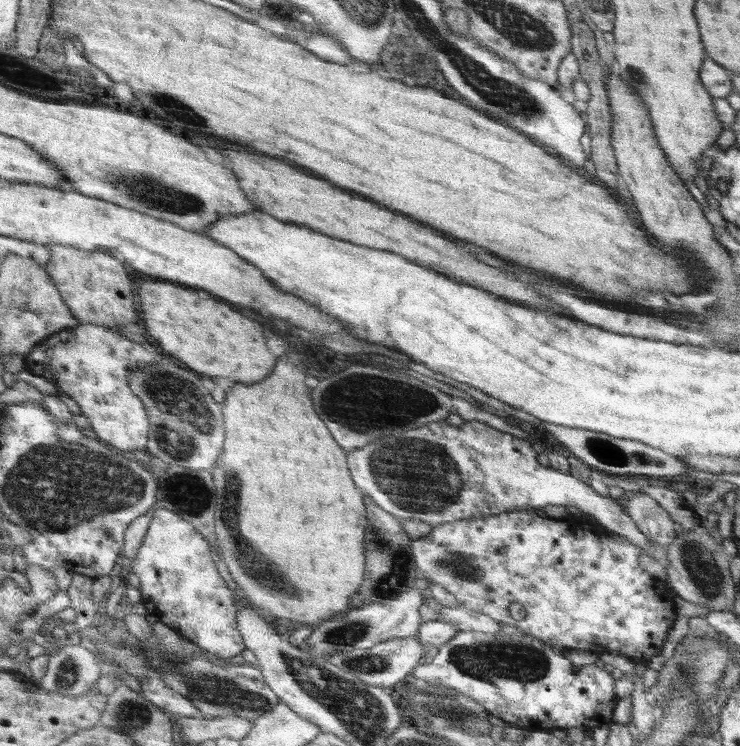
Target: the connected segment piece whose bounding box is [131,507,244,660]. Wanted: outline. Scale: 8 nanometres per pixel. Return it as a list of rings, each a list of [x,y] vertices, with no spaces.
[[[157,507],[154,513],[144,546],[131,560],[134,573],[140,578],[143,604],[150,617],[169,625],[182,637],[222,660],[241,654],[244,642],[238,632],[234,594],[216,572],[206,538],[191,522],[166,508]]]

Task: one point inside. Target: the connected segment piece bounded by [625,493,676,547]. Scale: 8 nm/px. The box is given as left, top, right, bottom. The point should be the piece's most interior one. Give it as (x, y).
(653, 521)

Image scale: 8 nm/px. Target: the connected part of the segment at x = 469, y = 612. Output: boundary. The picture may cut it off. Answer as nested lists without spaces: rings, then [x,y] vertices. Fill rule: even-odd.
[[[460,604],[450,608],[441,605],[439,610],[440,617],[438,619],[450,623],[457,628],[457,632],[474,630],[494,634],[502,632],[500,623],[495,618],[471,609],[469,606]]]

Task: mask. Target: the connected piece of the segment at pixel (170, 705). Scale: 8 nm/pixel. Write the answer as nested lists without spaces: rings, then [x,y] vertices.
[[[152,675],[142,682],[142,693],[169,713],[182,717],[204,718],[204,714],[194,708],[182,693],[172,690],[160,676]]]

